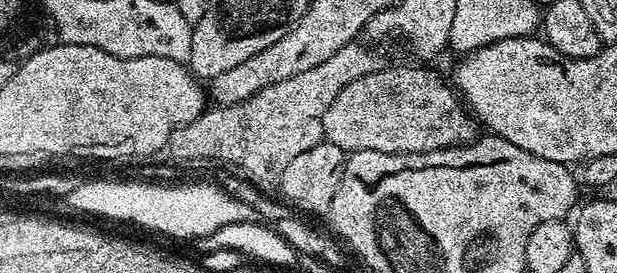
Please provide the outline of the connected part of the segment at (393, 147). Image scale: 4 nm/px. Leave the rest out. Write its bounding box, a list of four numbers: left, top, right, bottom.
[323,65,479,154]

